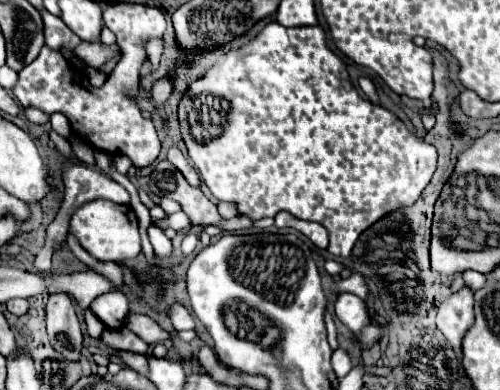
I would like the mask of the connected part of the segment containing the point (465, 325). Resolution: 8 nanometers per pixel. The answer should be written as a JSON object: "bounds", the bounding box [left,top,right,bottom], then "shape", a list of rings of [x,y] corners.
{"bounds":[436,284,474,358],"shape":[[[464,284],[456,294],[452,294],[448,300],[442,302],[436,324],[438,330],[448,338],[452,348],[456,350],[458,358],[462,356],[460,344],[462,344],[462,334],[472,326],[474,320],[474,300],[472,300],[472,290]]]}

